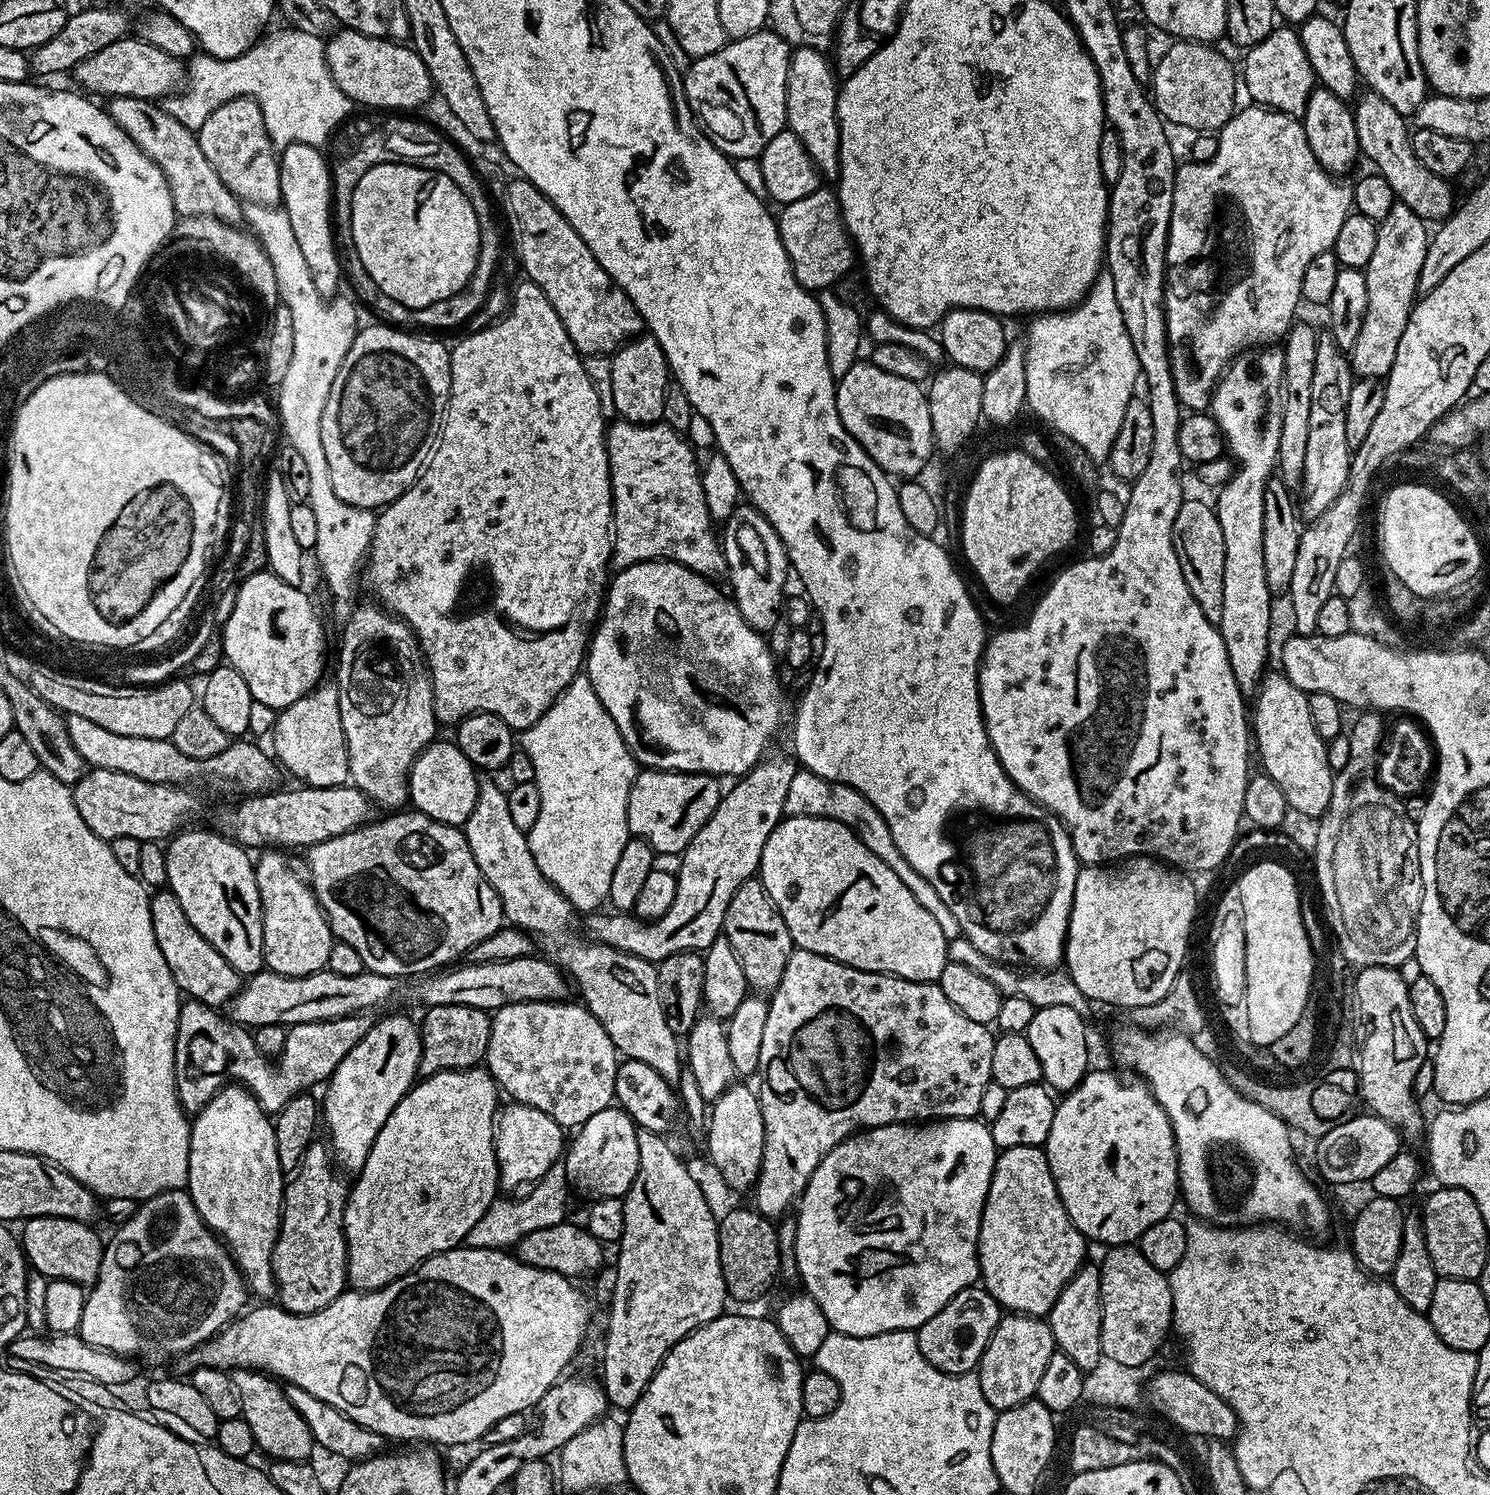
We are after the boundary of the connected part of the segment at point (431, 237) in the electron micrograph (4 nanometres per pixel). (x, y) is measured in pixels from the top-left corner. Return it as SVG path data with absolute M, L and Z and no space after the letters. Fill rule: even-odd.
M379 164L367 169L366 174L362 174L362 178L358 178L358 186L354 186L354 194L352 195L350 241L357 247L358 255L362 258L362 265L366 268L367 273L374 278L374 283L378 289L381 290L382 294L389 295L390 298L399 302L400 308L404 310L406 308L408 308L407 310L425 308L432 302L450 299L452 295L456 295L463 288L466 288L474 274L482 251L478 214L474 214L474 206L466 198L466 194L462 194L462 190L458 190L458 186L450 178L446 178L446 174L435 172L429 168L419 168L413 164Z

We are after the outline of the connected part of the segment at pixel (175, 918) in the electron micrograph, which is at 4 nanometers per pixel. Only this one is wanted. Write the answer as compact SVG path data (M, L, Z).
M156 890L151 893L150 918L154 922L154 938L158 938L158 950L162 950L162 958L166 958L166 966L170 966L170 974L181 993L203 1004L227 1005L240 988L242 977L214 946L210 946L210 942L206 942L206 938L202 938L202 934L198 934L198 930L194 930L173 892Z

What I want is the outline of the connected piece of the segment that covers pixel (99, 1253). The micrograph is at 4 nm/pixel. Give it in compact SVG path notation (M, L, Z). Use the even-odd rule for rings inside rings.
M39 1216L23 1221L22 1247L31 1267L48 1280L69 1280L75 1284L91 1286L98 1278L102 1266L105 1241L100 1240L91 1223L57 1216Z

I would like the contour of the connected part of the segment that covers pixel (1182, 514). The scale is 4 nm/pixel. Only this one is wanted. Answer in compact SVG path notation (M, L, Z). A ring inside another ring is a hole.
M1185 499L1178 510L1178 518L1174 518L1172 531L1174 550L1178 554L1178 566L1182 566L1182 578L1186 578L1186 586L1190 586L1190 594L1194 594L1194 602L1202 606L1202 614L1208 621L1219 625L1222 618L1223 582L1226 570L1226 542L1222 538L1222 526L1216 517L1215 507L1204 500Z

